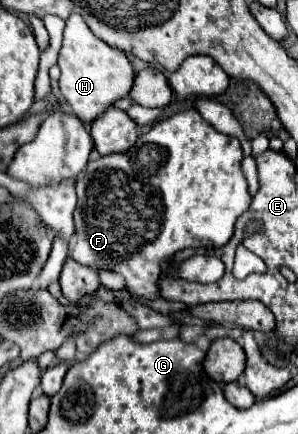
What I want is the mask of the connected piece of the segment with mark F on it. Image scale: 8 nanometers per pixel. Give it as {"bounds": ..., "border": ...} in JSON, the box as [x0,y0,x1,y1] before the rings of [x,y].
{"bounds":[70,108,252,300],"border":[[[194,108],[176,112],[174,116],[152,124],[152,128],[142,134],[132,148],[88,162],[84,174],[76,178],[76,242],[70,258],[98,272],[118,272],[124,276],[128,292],[144,296],[148,300],[156,300],[156,282],[162,274],[160,266],[164,262],[168,262],[178,250],[184,248],[222,248],[234,234],[238,216],[242,216],[242,212],[250,208],[252,196],[240,172],[240,160],[240,140],[218,132]]]}

